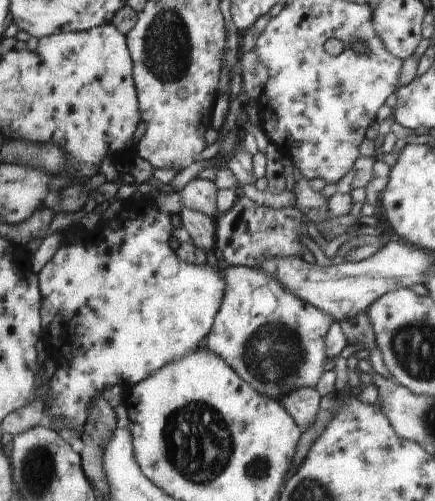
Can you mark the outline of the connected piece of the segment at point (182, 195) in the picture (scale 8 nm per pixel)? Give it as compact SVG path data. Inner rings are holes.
M196 177L182 191L175 194L175 198L185 209L194 209L212 218L217 211L218 191L214 182Z

